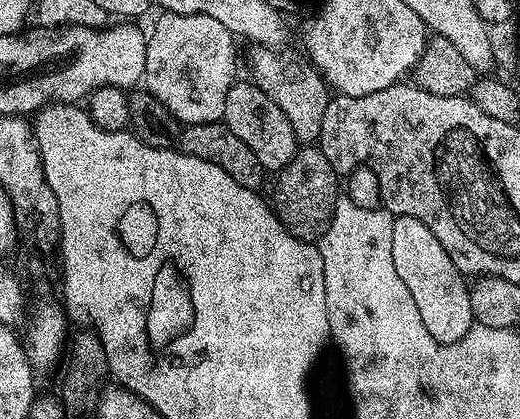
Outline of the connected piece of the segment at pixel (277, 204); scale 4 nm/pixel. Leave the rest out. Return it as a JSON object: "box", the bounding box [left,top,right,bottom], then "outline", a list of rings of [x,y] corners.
{"box":[273,146,341,242],"outline":[[[303,146],[296,151],[294,158],[274,177],[275,200],[273,207],[282,222],[298,240],[317,242],[329,230],[329,222],[341,199],[341,178],[329,166],[329,158],[321,154],[318,146]]]}

